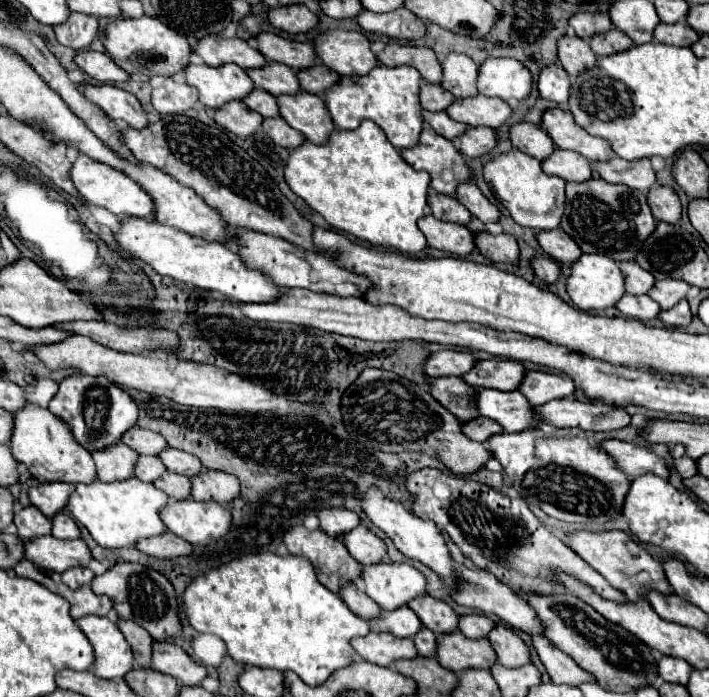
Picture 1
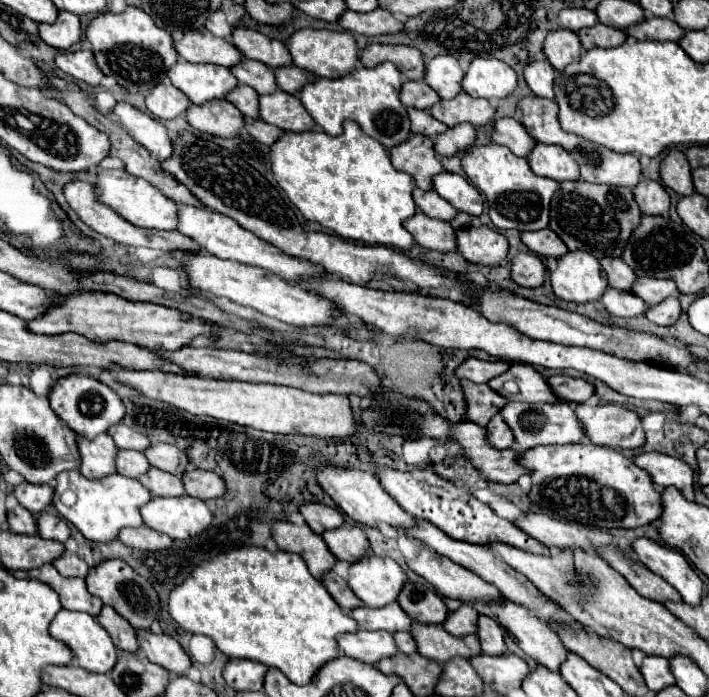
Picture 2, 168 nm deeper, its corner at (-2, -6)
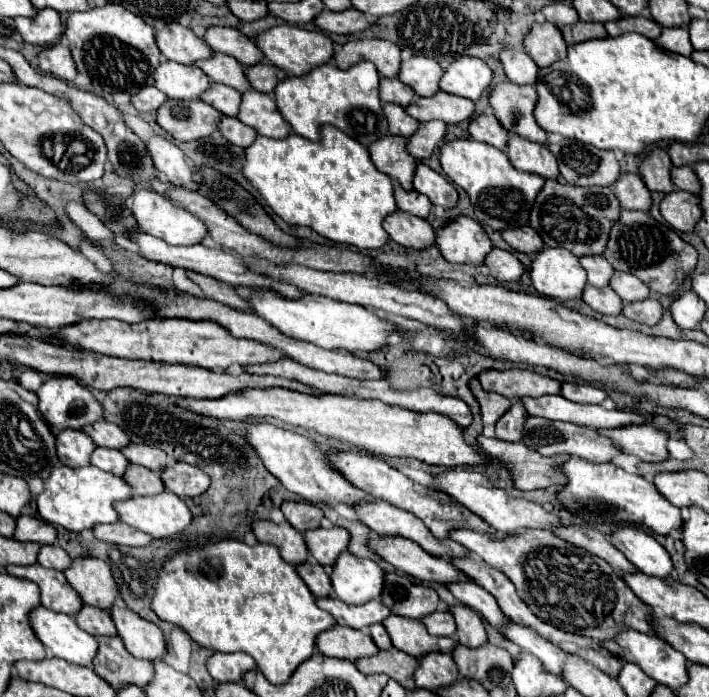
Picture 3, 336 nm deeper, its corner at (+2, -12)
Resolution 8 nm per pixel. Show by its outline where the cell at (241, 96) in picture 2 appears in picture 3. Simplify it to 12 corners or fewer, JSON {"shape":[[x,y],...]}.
{"shape":[[212,82],[204,102],[226,116],[238,114],[242,94]]}

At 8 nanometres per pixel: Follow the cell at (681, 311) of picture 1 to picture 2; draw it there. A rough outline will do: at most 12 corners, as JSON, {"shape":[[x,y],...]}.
{"shape":[[666,298],[646,310],[658,326],[676,324],[682,308],[678,298]]}

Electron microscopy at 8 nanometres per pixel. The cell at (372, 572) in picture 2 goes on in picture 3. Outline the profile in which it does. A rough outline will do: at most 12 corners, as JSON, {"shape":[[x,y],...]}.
{"shape":[[342,552],[330,580],[338,600],[380,598],[384,572],[370,558]]}

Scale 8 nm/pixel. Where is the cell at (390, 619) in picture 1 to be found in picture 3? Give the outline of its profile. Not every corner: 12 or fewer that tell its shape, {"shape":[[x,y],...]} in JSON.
{"shape":[[334,596],[316,598],[336,624],[356,630],[382,622],[390,610],[380,598],[348,606]]}

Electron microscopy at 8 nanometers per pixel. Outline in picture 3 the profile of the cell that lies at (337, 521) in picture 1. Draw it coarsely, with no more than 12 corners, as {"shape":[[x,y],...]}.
{"shape":[[284,500],[284,518],[298,532],[320,528],[324,516],[310,502]]}

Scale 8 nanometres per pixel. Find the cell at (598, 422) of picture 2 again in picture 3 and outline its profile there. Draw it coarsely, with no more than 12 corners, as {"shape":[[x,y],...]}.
{"shape":[[652,424],[600,430],[644,462],[668,460],[668,434]]}

